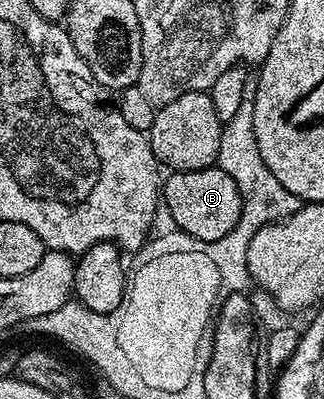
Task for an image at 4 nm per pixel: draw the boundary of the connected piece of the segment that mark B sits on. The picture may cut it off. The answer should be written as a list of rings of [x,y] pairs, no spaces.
[[[218,165],[204,170],[177,170],[166,175],[161,186],[161,202],[171,213],[182,233],[202,242],[221,240],[235,230],[237,220],[243,211],[243,194],[232,174],[226,174]]]

